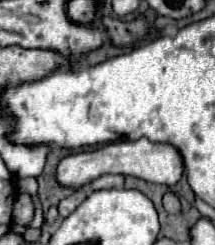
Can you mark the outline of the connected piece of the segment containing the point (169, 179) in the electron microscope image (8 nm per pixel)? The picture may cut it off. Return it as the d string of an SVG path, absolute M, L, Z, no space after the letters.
M148 139L138 141L116 141L108 143L96 151L82 151L82 153L70 153L66 155L58 169L56 169L56 183L64 189L78 189L82 185L90 185L94 179L106 173L122 173L122 175L134 175L150 183L164 183L174 185L182 173L184 165L178 155L178 151L172 145L166 143L152 143Z

